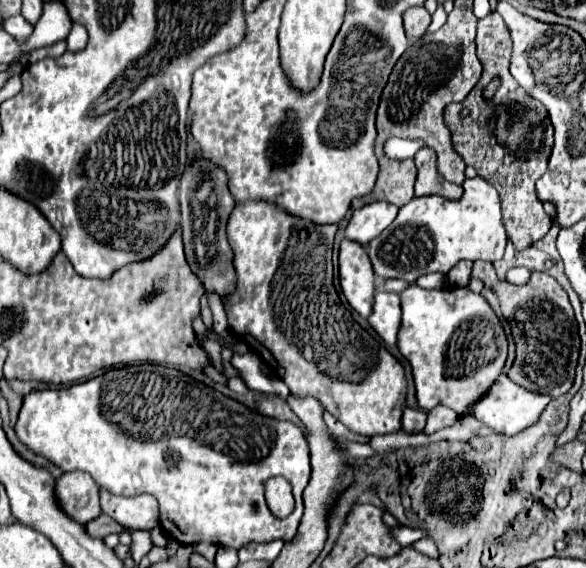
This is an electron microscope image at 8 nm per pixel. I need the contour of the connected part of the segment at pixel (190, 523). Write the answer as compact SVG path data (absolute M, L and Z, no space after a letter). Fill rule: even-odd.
M138 364L138 366L122 366L122 368L114 368L102 376L96 376L88 382L82 384L74 384L68 388L58 388L58 390L34 390L28 396L24 396L24 404L16 422L16 434L18 438L32 448L34 452L46 456L48 460L52 460L56 466L60 466L64 472L72 472L72 470L82 470L82 472L90 472L92 478L96 480L96 484L100 488L110 490L112 494L120 494L120 496L136 496L136 494L152 494L158 498L160 504L160 526L162 530L168 534L168 538L176 540L178 544L198 544L202 540L212 542L216 546L230 546L230 548L240 548L244 544L250 542L270 542L270 540L284 540L288 542L294 534L296 528L300 524L302 518L302 492L310 480L310 452L308 452L308 444L304 438L304 432L300 426L288 422L288 420L276 420L270 416L264 416L220 392L216 392L214 388L182 374L180 370L174 368L164 368L158 364ZM272 476L286 476L288 482L292 484L294 490L294 500L296 500L296 508L288 518L276 518L272 516L272 512L266 506L264 500L264 482Z

